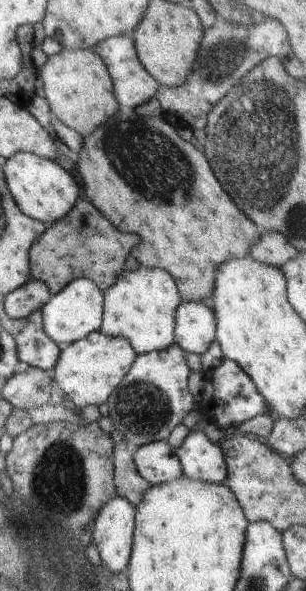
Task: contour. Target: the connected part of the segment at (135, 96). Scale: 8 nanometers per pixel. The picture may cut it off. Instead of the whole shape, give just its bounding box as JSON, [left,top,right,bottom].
[91,37,162,108]

